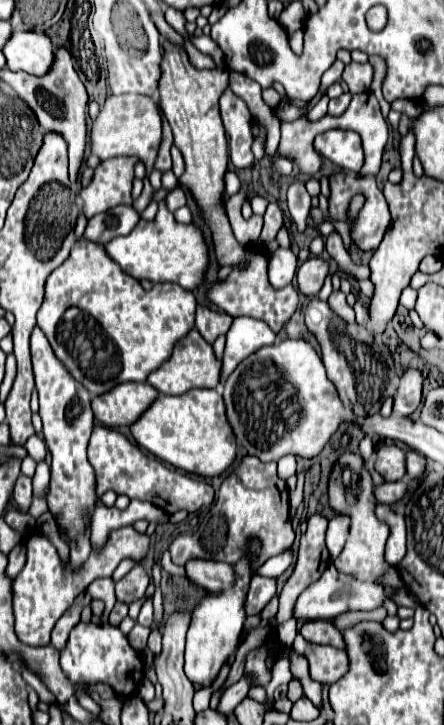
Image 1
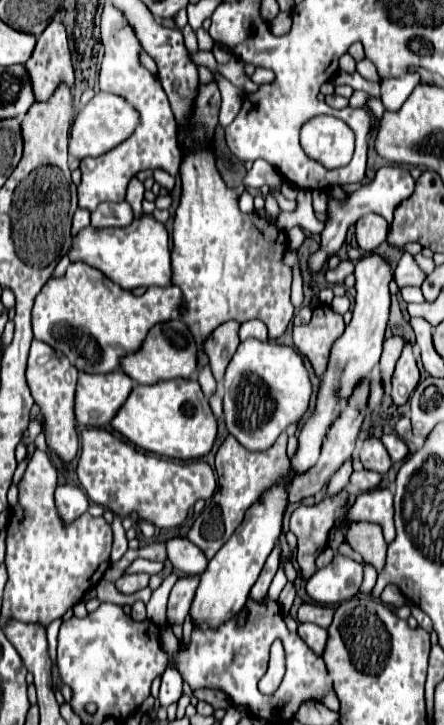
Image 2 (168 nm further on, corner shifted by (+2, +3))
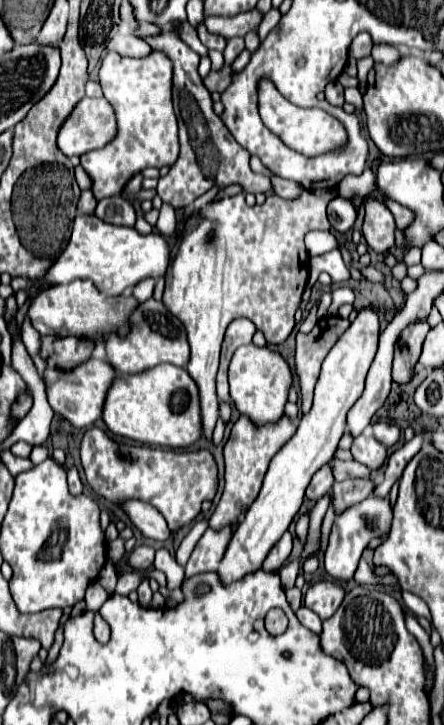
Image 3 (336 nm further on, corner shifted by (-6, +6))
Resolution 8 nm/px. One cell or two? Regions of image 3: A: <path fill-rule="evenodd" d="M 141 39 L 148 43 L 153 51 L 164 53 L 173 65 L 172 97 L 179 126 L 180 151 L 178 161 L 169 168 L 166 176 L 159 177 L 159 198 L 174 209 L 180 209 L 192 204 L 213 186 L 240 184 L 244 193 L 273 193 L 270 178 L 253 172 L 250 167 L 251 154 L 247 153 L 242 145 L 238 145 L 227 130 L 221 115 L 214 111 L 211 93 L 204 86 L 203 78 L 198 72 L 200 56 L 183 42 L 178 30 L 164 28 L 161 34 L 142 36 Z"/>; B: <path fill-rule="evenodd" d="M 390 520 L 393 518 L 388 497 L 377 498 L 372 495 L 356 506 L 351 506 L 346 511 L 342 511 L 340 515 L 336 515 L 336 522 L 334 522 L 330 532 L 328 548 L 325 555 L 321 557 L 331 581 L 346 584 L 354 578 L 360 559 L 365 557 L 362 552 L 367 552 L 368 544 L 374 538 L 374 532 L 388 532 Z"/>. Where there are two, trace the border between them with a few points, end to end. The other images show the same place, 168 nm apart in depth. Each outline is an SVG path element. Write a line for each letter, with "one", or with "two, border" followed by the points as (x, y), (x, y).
A: one
B: one

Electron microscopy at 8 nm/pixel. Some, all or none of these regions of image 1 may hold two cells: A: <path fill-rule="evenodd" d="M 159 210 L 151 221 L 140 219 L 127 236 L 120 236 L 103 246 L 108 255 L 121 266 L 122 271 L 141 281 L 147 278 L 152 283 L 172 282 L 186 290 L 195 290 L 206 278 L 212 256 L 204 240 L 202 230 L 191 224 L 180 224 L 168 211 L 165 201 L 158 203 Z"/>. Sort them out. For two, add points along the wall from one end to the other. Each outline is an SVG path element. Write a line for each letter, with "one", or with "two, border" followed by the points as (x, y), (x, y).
A: one

